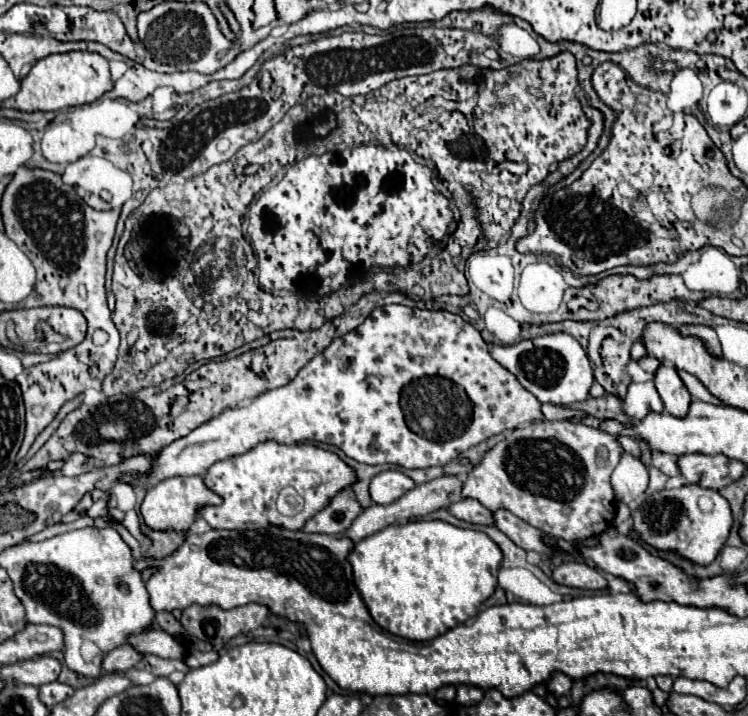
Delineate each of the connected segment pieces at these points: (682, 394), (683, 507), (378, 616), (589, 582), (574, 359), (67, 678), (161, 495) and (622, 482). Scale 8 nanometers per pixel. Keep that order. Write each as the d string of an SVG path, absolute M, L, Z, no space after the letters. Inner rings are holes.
M662 365L656 371L654 383L656 383L656 389L658 389L662 401L664 401L664 409L674 417L684 419L690 409L690 393L684 387L684 383L680 381L680 377L676 375L676 369Z
M684 485L680 489L662 489L652 495L642 495L638 501L630 503L630 511L634 521L632 529L646 545L658 551L674 551L696 565L710 565L716 559L732 527L728 501L718 491L704 489L700 485ZM698 497L710 497L714 503L712 511L700 511Z
M410 521L404 525L388 525L382 531L358 541L348 555L348 561L352 565L354 585L376 625L396 637L430 641L436 635L466 623L478 613L478 607L496 589L502 553L482 531L460 529L446 521Z
M564 561L562 565L558 565L552 573L552 579L558 585L566 585L566 587L578 587L578 589L604 589L606 587L606 577L586 565L586 563L578 563L578 561Z
M554 333L554 335L546 335L546 337L536 337L536 339L524 339L520 343L508 345L508 347L492 345L490 353L504 369L508 369L512 375L516 375L520 385L526 391L530 391L540 403L557 405L554 402L558 402L559 406L572 405L572 403L588 399L588 391L594 399L604 397L605 391L594 380L592 367L590 367L590 361L588 361L584 349L572 335ZM548 363L558 363L558 379L560 380L552 387L548 387Z
M66 665L62 667L62 673L60 673L58 681L60 681L60 683L66 683L66 685L70 685L70 687L74 687L74 689L80 689L80 687L86 687L86 685L94 683L94 679L88 679L88 677L84 677L84 675L78 675L78 673L74 673L72 669L68 669Z
M172 477L160 481L156 487L148 489L140 513L144 519L144 525L154 529L154 531L176 531L176 533L186 533L194 519L198 517L200 509L206 505L216 505L222 503L222 497L210 491L200 477Z
M622 453L610 483L616 499L622 503L630 503L632 499L645 493L649 484L649 472L640 459L630 453Z

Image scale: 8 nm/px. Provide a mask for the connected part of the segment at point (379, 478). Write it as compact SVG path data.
M382 471L370 481L370 497L374 503L388 505L406 491L410 491L412 487L414 481L406 477L402 471Z

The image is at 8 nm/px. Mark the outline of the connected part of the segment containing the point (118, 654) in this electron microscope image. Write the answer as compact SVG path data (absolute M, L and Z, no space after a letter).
M122 645L112 649L102 659L102 673L124 673L140 663L142 655L138 651L132 651L132 647Z

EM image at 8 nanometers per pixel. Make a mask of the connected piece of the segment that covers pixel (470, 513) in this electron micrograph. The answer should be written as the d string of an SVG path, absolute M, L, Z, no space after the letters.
M462 499L458 503L452 503L450 513L466 523L474 523L474 525L494 525L494 515L492 511L488 511L480 501L476 499Z

